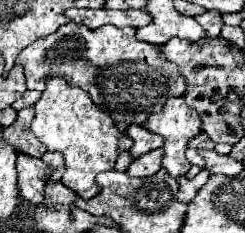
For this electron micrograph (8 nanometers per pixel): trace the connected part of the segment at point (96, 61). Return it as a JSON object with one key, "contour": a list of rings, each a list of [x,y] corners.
{"contour":[[[70,22],[24,48],[16,62],[24,68],[28,90],[42,92],[48,76],[62,76],[68,84],[88,90],[92,102],[110,114],[112,120],[126,124],[142,126],[148,114],[160,112],[168,98],[186,92],[178,66],[162,56],[160,46],[138,40],[134,28],[100,26],[90,30],[84,24]]]}

